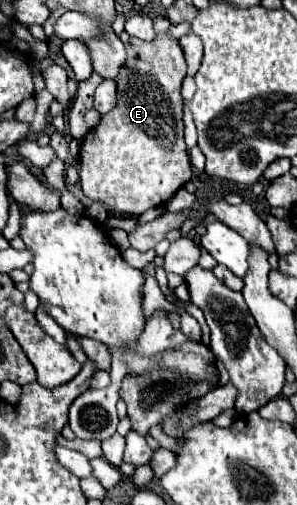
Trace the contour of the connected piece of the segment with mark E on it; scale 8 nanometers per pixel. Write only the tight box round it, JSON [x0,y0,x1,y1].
[79,18,191,216]

